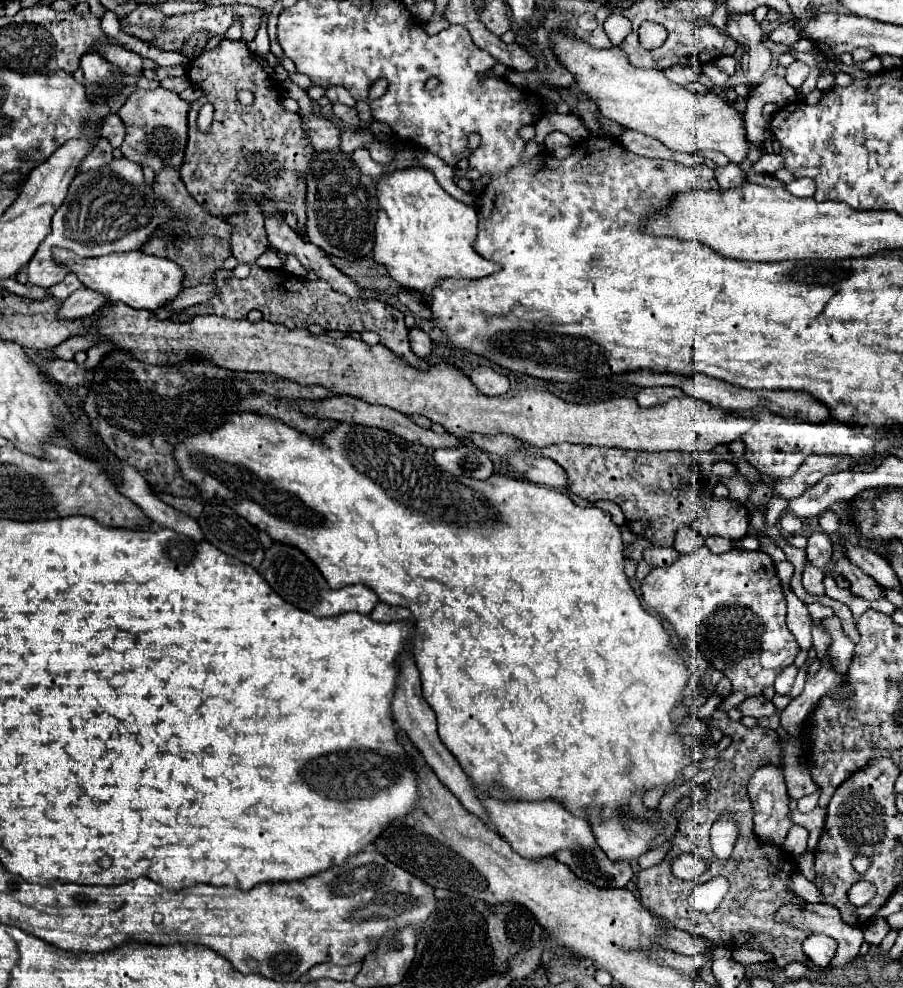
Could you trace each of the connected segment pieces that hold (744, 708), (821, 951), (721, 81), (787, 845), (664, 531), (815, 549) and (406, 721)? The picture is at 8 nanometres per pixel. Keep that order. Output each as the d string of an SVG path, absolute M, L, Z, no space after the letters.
M756 695L756 697L750 697L748 701L742 701L742 705L738 705L738 709L744 713L744 715L752 715L756 719L760 717L772 717L772 715L780 715L782 711L774 707L772 701L766 701L764 695Z
M810 935L804 941L804 953L814 965L826 969L836 955L836 941L828 935Z
M704 65L702 71L710 77L710 81L714 83L716 89L724 89L724 87L730 85L730 77L728 77L726 73L722 73L718 67L714 67L714 65Z
M792 827L788 839L784 841L784 849L790 851L794 857L800 855L800 853L804 853L804 851L808 849L808 847L806 847L806 837L808 837L806 829L802 829L802 827Z
M470 433L466 441L476 445L486 453L506 457L516 447L526 447L538 451L544 457L554 459L568 477L568 489L574 495L596 503L608 499L620 505L626 515L628 527L638 537L648 537L658 547L668 547L674 543L674 535L682 525L694 527L702 537L720 535L726 539L742 539L748 533L750 513L742 503L722 499L706 501L704 485L694 483L694 459L690 453L640 453L640 451L622 451L622 449L604 449L588 445L570 445L558 443L544 449L536 449L520 443L518 439L506 435L480 435Z
M812 533L810 537L808 537L808 547L806 547L806 555L808 555L808 559L812 561L812 565L816 565L816 567L820 567L820 569L824 569L824 567L828 567L830 563L824 563L826 559L824 557L828 557L828 561L830 561L830 555L832 555L832 543L828 541L830 537L826 535L826 533Z
M404 655L402 657L402 671L400 671L400 677L398 677L398 689L396 689L396 695L394 695L394 703L392 703L392 713L394 713L394 719L398 723L398 727L408 735L408 739L412 741L412 745L424 755L426 763L434 769L434 773L438 775L438 779L442 781L442 785L446 785L452 795L462 803L462 807L466 811L470 811L472 815L476 815L480 821L484 821L486 827L492 827L492 821L490 821L490 815L486 811L486 807L482 805L482 801L478 799L476 791L474 791L474 785L470 781L470 777L464 773L464 769L460 767L460 763L456 761L456 757L446 749L446 745L440 741L438 737L438 731L436 731L436 715L434 711L430 709L430 705L424 701L422 697L422 689L420 689L420 673L414 665L414 659L410 655Z

